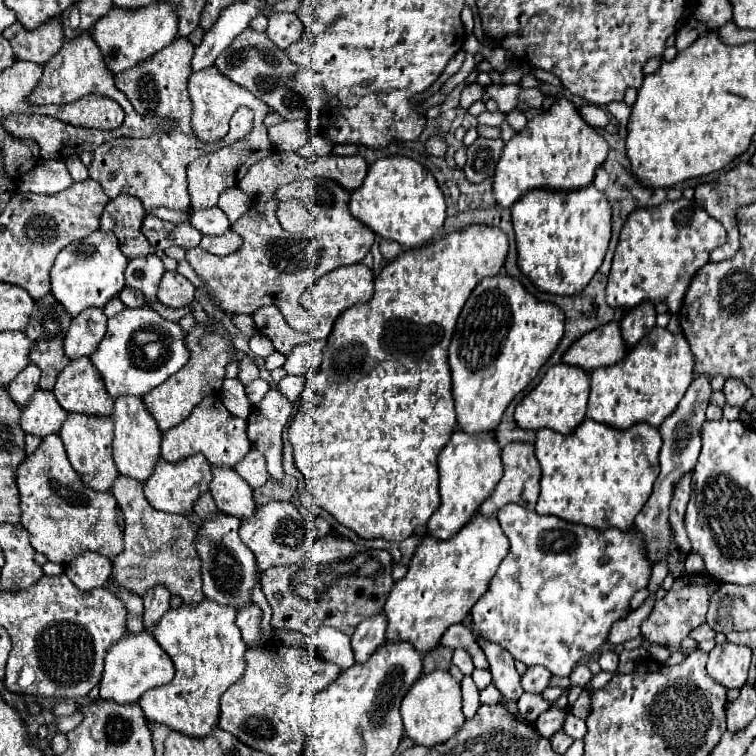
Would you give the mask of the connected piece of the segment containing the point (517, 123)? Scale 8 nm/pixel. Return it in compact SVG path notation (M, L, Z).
M516 108L507 113L506 121L517 132L523 130L528 122L525 115Z

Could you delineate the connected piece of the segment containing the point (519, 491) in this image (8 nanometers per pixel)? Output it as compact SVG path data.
M511 442L509 446L503 448L501 460L503 460L503 466L505 466L505 474L499 480L493 494L481 504L479 512L483 516L495 516L497 510L501 506L509 504L509 502L519 504L519 506L523 506L527 510L535 510L535 502L537 502L537 496L539 496L539 478L541 478L541 466L539 466L537 456L535 456L535 446L525 444L525 442Z

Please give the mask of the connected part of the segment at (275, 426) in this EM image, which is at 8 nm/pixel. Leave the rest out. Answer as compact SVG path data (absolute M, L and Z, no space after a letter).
M269 390L267 396L251 410L247 436L255 450L267 460L271 478L283 478L281 468L281 432L291 416L291 402L277 390Z

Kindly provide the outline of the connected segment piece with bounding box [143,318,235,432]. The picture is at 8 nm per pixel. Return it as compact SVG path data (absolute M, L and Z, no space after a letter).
M209 318L209 324L197 322L191 328L191 332L187 334L187 344L191 350L191 358L189 358L187 366L181 368L177 374L173 374L173 378L169 378L169 382L165 382L165 386L157 386L157 390L151 390L143 398L147 410L157 420L161 432L183 422L205 396L217 394L225 380L225 366L235 360L233 338L219 320Z

